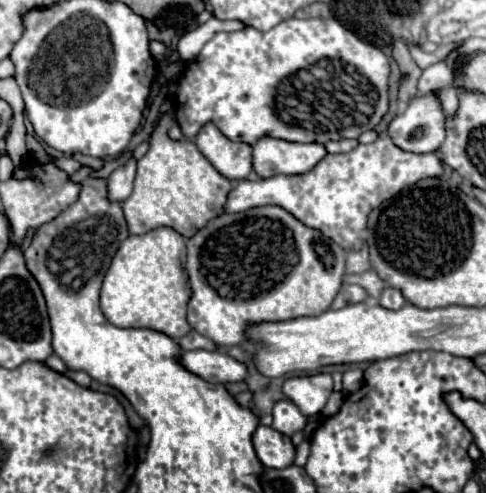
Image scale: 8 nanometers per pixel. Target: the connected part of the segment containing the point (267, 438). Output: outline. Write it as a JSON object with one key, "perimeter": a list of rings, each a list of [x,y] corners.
{"perimeter":[[[258,425],[258,429],[252,435],[252,441],[254,441],[256,455],[264,467],[282,469],[294,463],[296,447],[292,445],[290,437],[274,431],[272,427]]]}

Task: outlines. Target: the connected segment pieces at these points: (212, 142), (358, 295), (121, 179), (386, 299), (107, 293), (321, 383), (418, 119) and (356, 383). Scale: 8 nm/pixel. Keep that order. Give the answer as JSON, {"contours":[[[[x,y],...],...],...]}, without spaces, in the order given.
{"contours":[[[[206,123],[196,135],[196,145],[200,153],[228,179],[240,181],[246,179],[252,171],[252,147],[248,143],[234,143],[214,127]]],[[[342,285],[338,297],[332,303],[332,309],[340,309],[340,307],[346,307],[350,303],[362,303],[362,301],[368,301],[368,293],[362,287],[358,287],[358,285]]],[[[132,157],[118,169],[114,169],[108,177],[108,197],[112,201],[124,201],[130,197],[132,185],[134,185],[134,171],[138,161]]],[[[386,287],[378,303],[380,303],[382,307],[386,307],[386,309],[400,309],[400,307],[406,303],[406,299],[404,299],[402,291],[398,291],[398,289],[394,289],[394,287]]],[[[160,227],[144,235],[130,235],[116,251],[100,291],[100,307],[116,327],[148,327],[180,339],[190,331],[186,309],[190,303],[190,283],[184,269],[186,239],[170,227]]],[[[318,373],[306,377],[290,377],[284,381],[282,391],[302,409],[302,413],[314,415],[322,411],[332,393],[332,375]]],[[[438,91],[412,99],[408,109],[392,119],[388,125],[388,135],[404,151],[438,151],[446,135],[446,115]]],[[[348,369],[344,373],[344,395],[350,395],[354,393],[356,389],[360,389],[362,385],[362,369]]]]}

